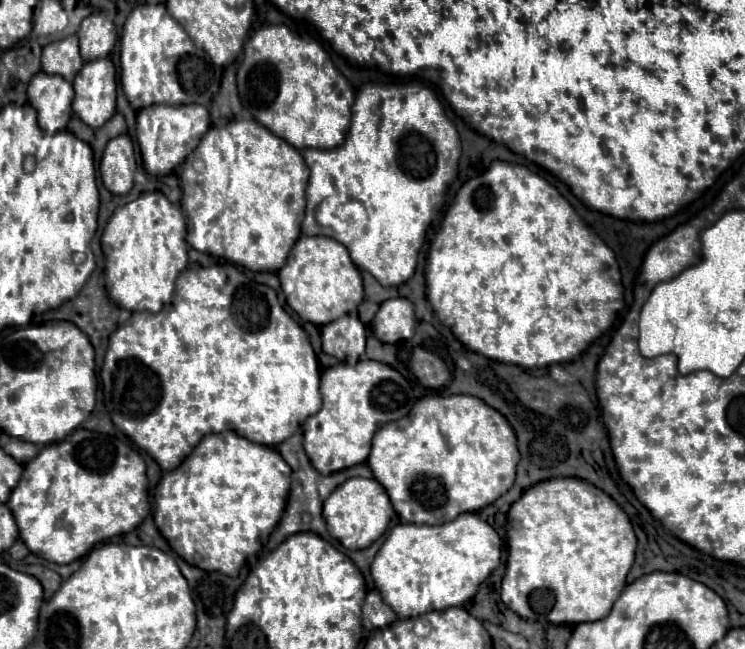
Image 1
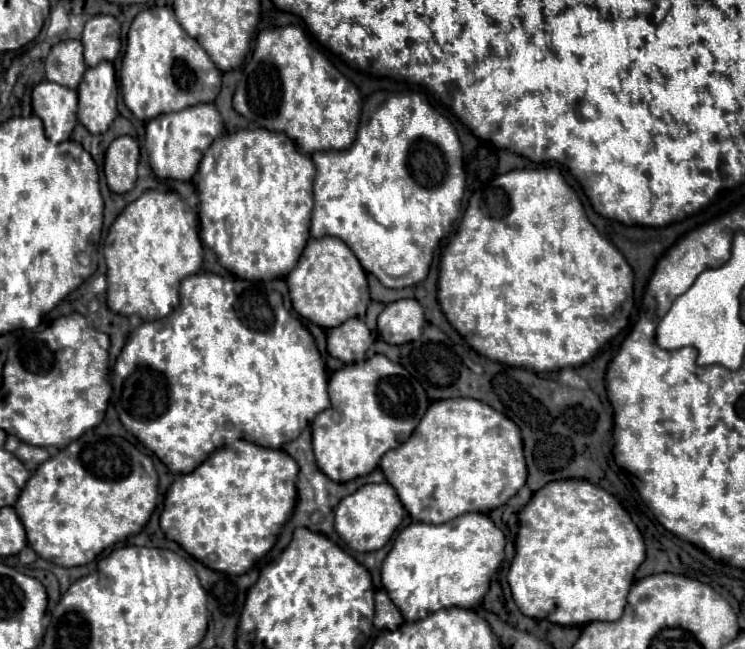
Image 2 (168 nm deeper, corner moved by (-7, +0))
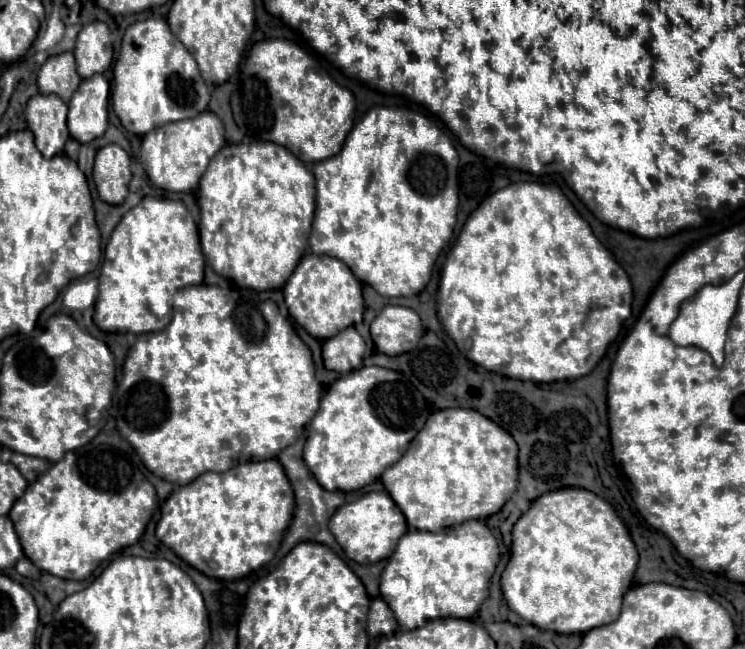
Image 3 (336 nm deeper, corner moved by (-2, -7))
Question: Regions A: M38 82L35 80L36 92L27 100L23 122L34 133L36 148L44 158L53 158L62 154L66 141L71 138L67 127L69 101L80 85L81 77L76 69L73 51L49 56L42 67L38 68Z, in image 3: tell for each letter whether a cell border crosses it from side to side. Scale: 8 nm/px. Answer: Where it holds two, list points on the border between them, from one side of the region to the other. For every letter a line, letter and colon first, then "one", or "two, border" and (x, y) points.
A: two, border (36, 92), (55, 93), (67, 103)

